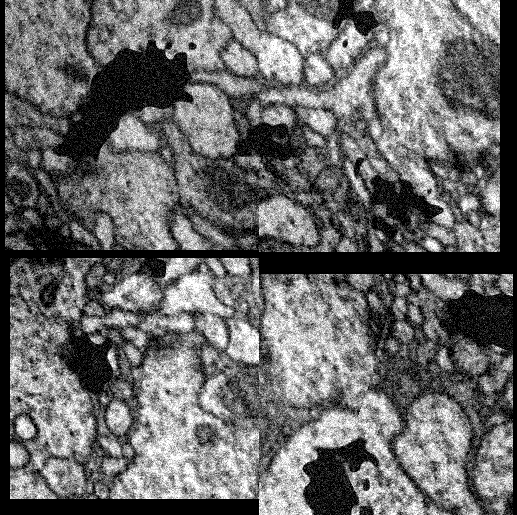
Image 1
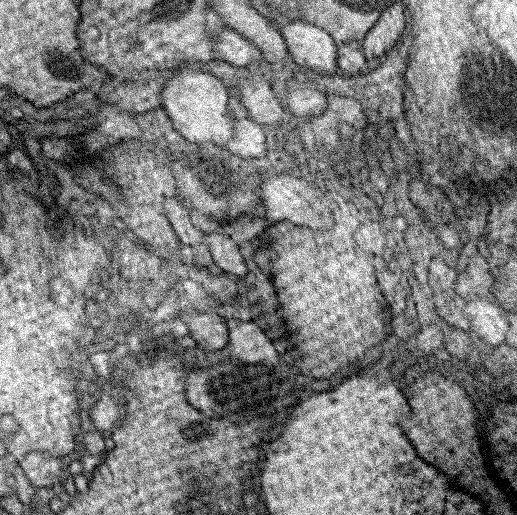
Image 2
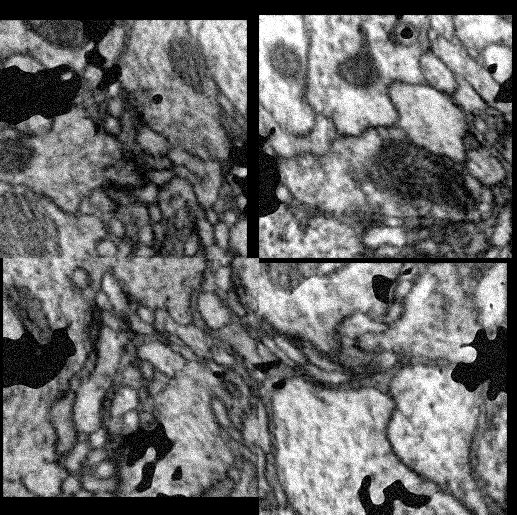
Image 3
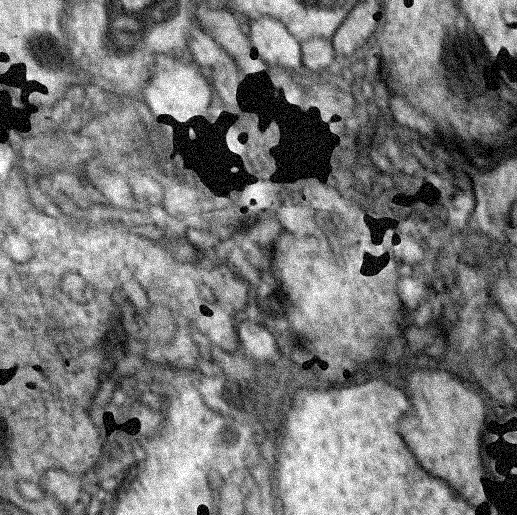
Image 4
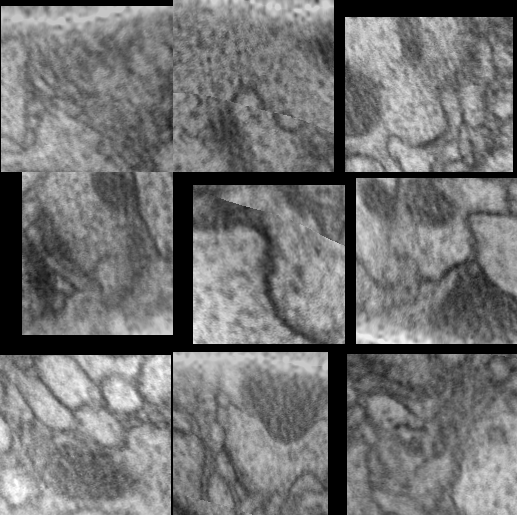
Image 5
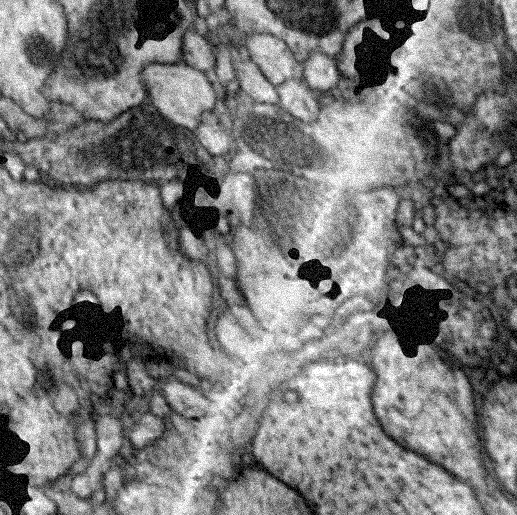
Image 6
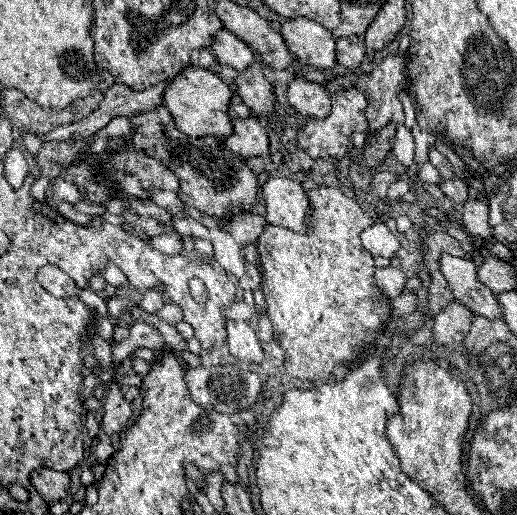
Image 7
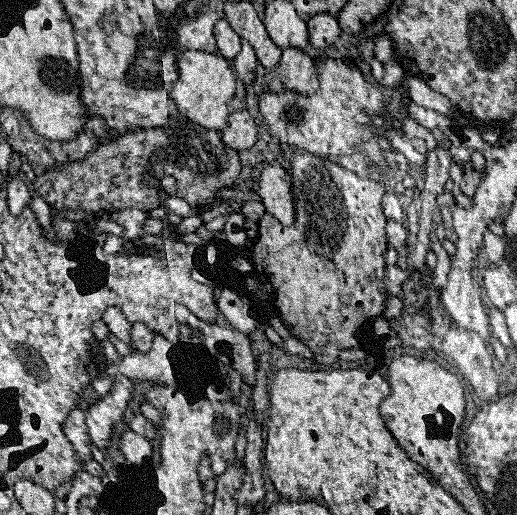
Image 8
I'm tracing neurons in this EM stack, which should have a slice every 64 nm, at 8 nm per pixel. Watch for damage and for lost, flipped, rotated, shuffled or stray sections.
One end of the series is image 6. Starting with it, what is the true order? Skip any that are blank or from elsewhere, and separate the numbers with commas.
6, 5, 3, 8, 4, 7, 2, 1

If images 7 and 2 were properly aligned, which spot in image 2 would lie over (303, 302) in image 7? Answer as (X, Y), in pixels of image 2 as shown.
(318, 301)

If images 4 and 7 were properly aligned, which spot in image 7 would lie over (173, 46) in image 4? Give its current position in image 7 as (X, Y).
(189, 48)

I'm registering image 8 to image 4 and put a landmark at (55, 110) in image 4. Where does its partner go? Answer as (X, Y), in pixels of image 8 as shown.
(72, 145)

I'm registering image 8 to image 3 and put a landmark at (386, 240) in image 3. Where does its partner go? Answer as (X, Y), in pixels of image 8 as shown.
(134, 231)

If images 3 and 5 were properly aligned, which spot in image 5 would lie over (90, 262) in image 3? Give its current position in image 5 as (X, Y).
(261, 90)

